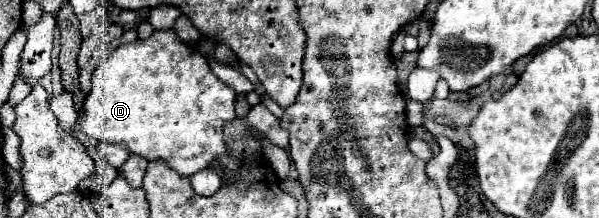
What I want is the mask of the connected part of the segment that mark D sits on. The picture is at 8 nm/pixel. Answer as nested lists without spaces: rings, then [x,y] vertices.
[[[155,30],[149,38],[145,40],[135,40],[135,42],[129,42],[129,44],[121,44],[119,48],[113,50],[113,54],[107,58],[107,60],[101,60],[93,72],[93,86],[91,92],[84,100],[85,120],[81,123],[81,130],[93,130],[89,134],[97,136],[101,142],[115,142],[115,144],[125,144],[129,148],[131,154],[139,154],[143,156],[145,160],[165,160],[173,170],[177,170],[179,174],[183,176],[191,176],[199,170],[205,170],[209,166],[211,160],[219,160],[221,168],[229,168],[229,170],[237,170],[237,162],[233,158],[229,158],[227,154],[227,148],[225,148],[225,138],[223,138],[223,130],[221,126],[235,118],[235,90],[231,90],[227,84],[223,84],[217,76],[213,76],[211,68],[209,68],[208,60],[200,53],[199,49],[195,46],[195,50],[187,44],[183,44],[179,40],[179,36],[175,34],[175,30]]]

